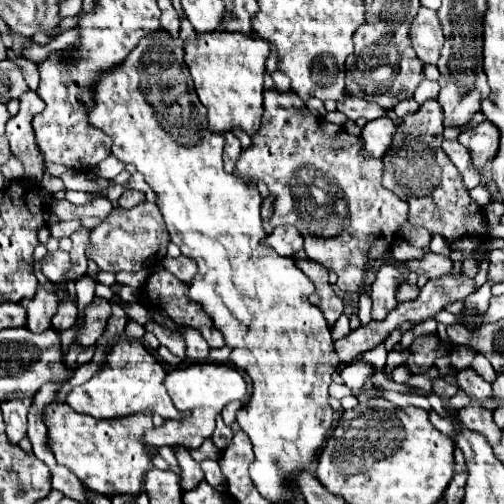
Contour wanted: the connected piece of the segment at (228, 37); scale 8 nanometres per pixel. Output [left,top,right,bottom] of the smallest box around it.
[184,31,270,137]

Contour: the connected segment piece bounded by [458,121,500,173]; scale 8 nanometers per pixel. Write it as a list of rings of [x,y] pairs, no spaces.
[[[484,121],[474,129],[460,133],[458,141],[470,151],[472,165],[478,173],[482,173],[484,165],[494,159],[494,153],[498,151],[498,137],[498,129],[494,129],[494,123],[490,121]]]

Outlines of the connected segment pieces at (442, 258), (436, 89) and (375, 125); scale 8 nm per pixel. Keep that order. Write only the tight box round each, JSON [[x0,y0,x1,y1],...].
[[406,253,452,279],[413,79,440,104],[360,117,398,159]]

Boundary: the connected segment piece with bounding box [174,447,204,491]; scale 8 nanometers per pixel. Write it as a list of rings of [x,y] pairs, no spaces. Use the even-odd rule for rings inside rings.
[[[178,447],[174,453],[176,453],[178,463],[180,463],[180,467],[182,467],[182,473],[180,473],[180,477],[182,477],[182,487],[184,487],[184,491],[190,491],[190,489],[194,489],[200,481],[204,481],[204,471],[200,469],[200,463],[192,459],[192,455],[188,453],[188,449]]]

